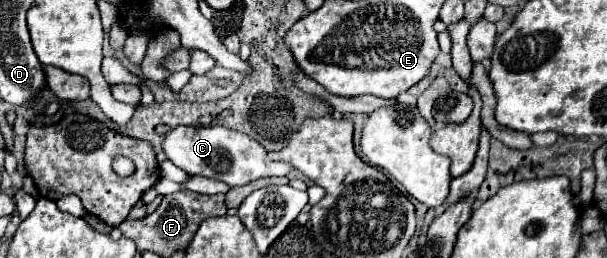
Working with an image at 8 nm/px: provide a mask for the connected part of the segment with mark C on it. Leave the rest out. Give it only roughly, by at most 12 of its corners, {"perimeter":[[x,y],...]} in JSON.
{"perimeter":[[177,126],[163,152],[191,176],[229,186],[287,176],[253,138]]}

